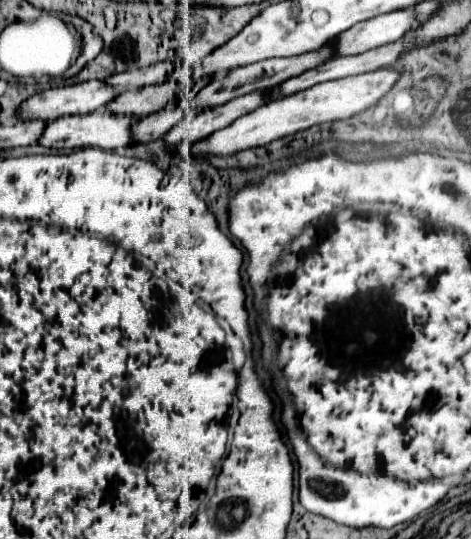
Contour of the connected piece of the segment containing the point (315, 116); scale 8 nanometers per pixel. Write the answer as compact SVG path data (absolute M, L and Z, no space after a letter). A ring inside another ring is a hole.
M380 67L372 73L362 73L362 75L352 75L352 77L344 77L344 79L334 79L328 83L318 83L312 85L310 89L292 93L288 97L270 101L266 105L262 105L260 109L246 113L244 117L236 119L232 125L228 125L226 129L220 129L216 133L212 133L206 141L198 141L198 143L182 143L180 145L180 153L184 157L188 155L208 155L208 153L216 153L216 155L232 155L236 151L242 149L252 149L252 147L260 147L260 145L268 145L274 139L282 139L286 135L294 135L298 131L304 131L312 125L320 125L320 123L328 123L328 121L340 121L340 119L350 119L358 113L362 113L364 109L376 105L400 79L400 71L394 67Z

